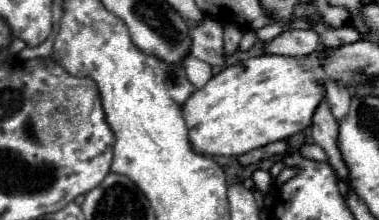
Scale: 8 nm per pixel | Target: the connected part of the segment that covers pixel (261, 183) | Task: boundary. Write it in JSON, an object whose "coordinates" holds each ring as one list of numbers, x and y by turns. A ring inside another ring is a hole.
{"coordinates":[[255,170,255,172,253,172,253,182,255,182,255,186,265,194,265,192,271,188,271,174,265,172,265,170]]}

